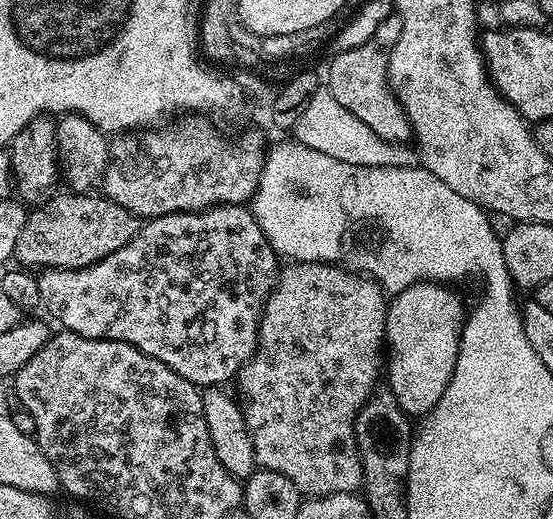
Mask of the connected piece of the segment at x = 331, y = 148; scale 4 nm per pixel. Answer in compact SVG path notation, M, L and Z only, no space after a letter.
M320 86L308 102L293 128L295 141L315 148L326 156L343 160L346 164L360 164L362 167L406 167L420 164L417 151L409 145L390 142L377 136L368 124L353 116L342 104L338 104L329 87Z

